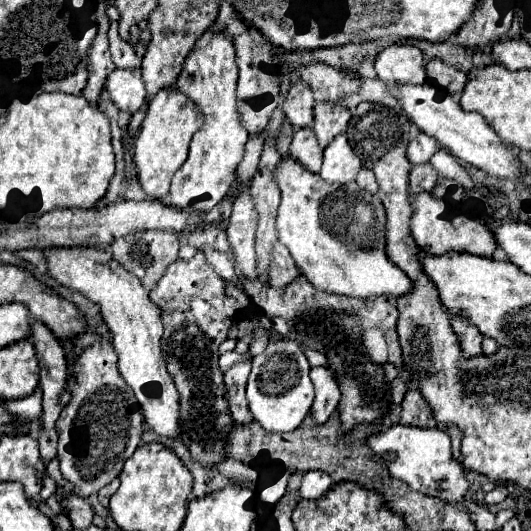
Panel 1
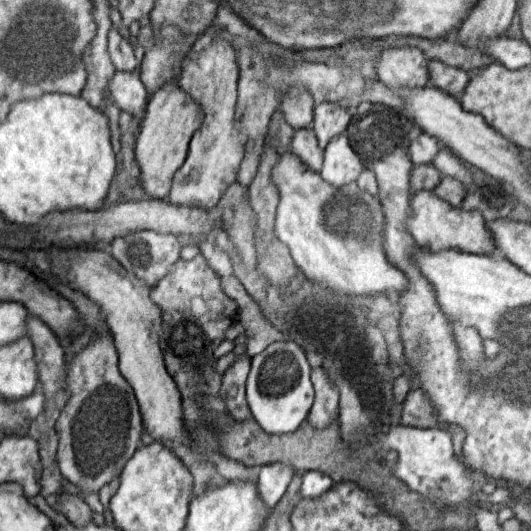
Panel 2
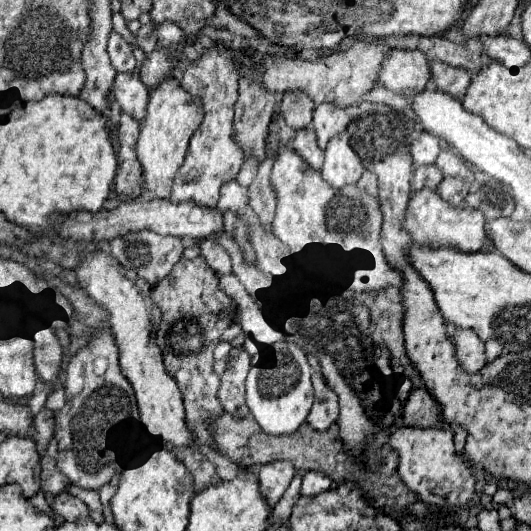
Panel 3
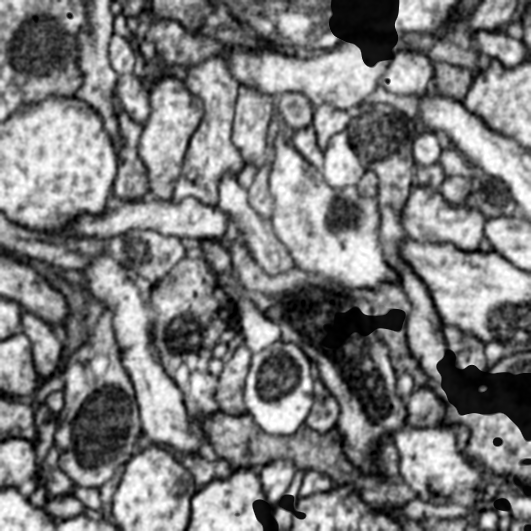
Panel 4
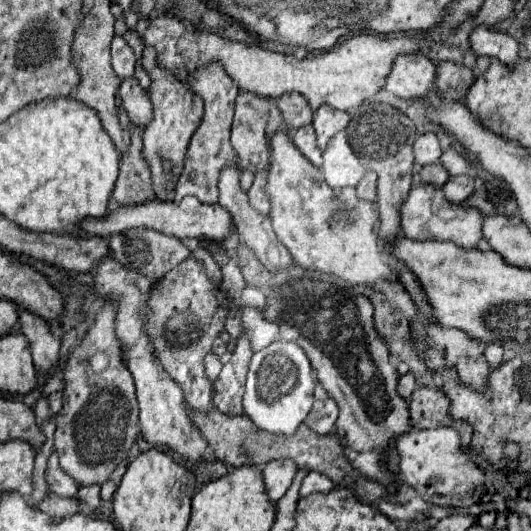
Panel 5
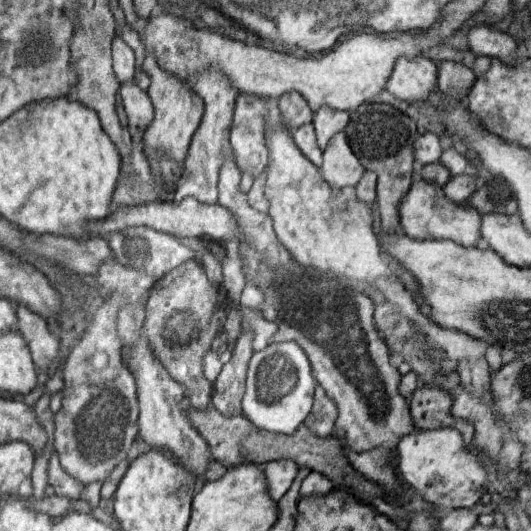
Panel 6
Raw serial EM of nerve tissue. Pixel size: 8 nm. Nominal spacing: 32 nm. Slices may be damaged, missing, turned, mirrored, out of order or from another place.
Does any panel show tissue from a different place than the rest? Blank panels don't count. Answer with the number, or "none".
none

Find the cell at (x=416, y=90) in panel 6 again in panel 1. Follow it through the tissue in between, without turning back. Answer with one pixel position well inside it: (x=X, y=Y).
(x=397, y=66)

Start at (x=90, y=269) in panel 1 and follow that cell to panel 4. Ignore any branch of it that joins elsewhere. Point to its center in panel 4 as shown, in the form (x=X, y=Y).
(x=164, y=420)

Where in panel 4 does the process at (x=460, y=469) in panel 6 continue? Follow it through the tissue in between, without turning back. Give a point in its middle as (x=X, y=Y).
(x=431, y=466)

